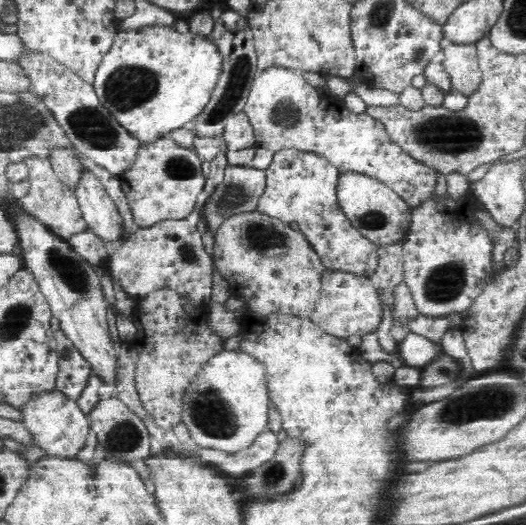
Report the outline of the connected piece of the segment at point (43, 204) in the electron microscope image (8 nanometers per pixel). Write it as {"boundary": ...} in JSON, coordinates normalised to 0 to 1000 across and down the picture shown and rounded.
{"boundary":[[[59,299],[46,305],[57,328],[51,345],[57,350],[57,362],[48,375],[38,379],[44,394],[51,396],[55,406],[67,410],[67,415],[78,419],[97,442],[110,448],[112,453],[127,457],[137,448],[154,444],[167,436],[165,423],[158,417],[154,398],[150,398],[148,379],[143,366],[112,345],[108,333],[99,322],[99,310],[91,301]]]}

